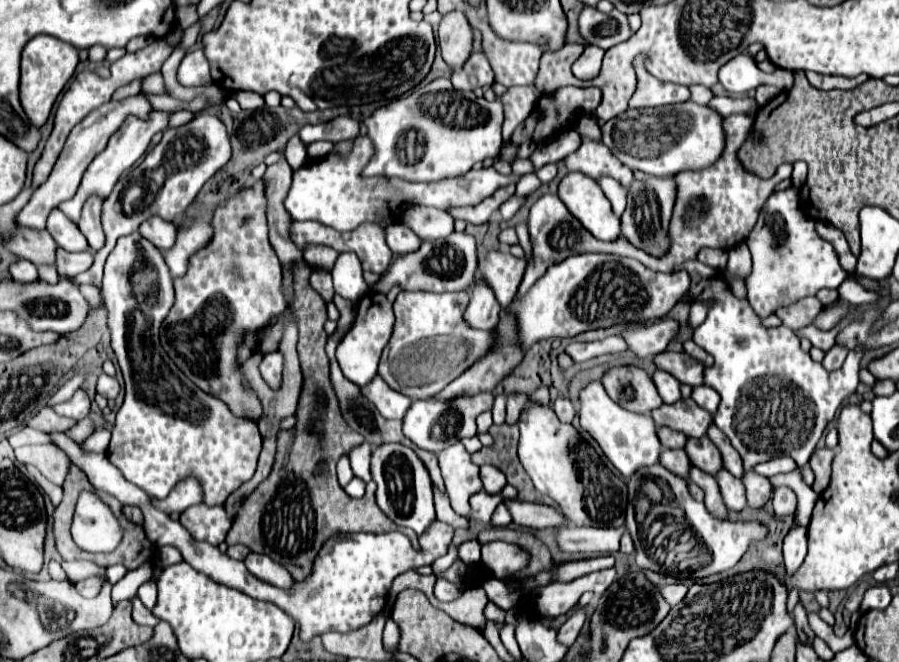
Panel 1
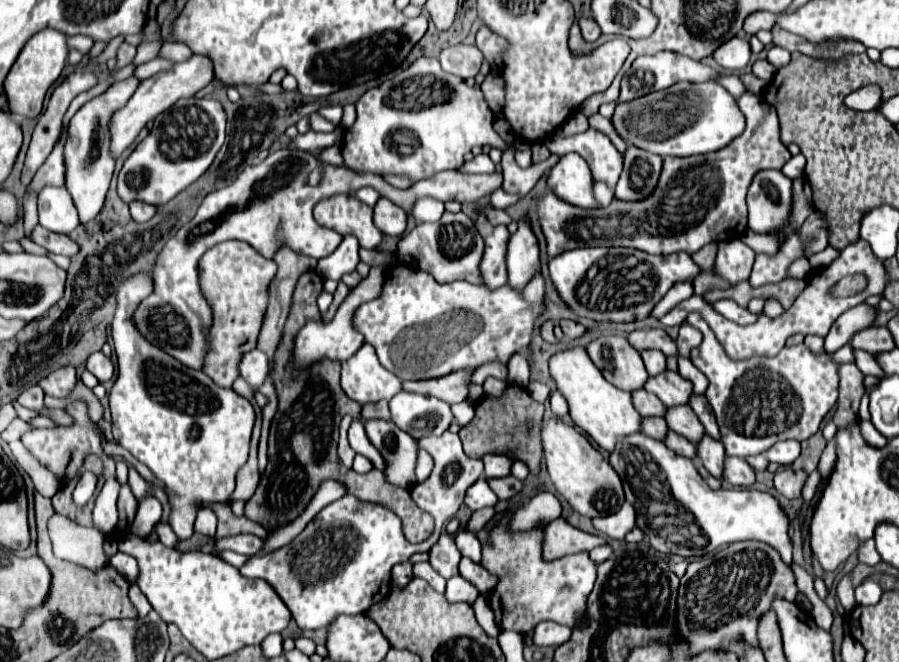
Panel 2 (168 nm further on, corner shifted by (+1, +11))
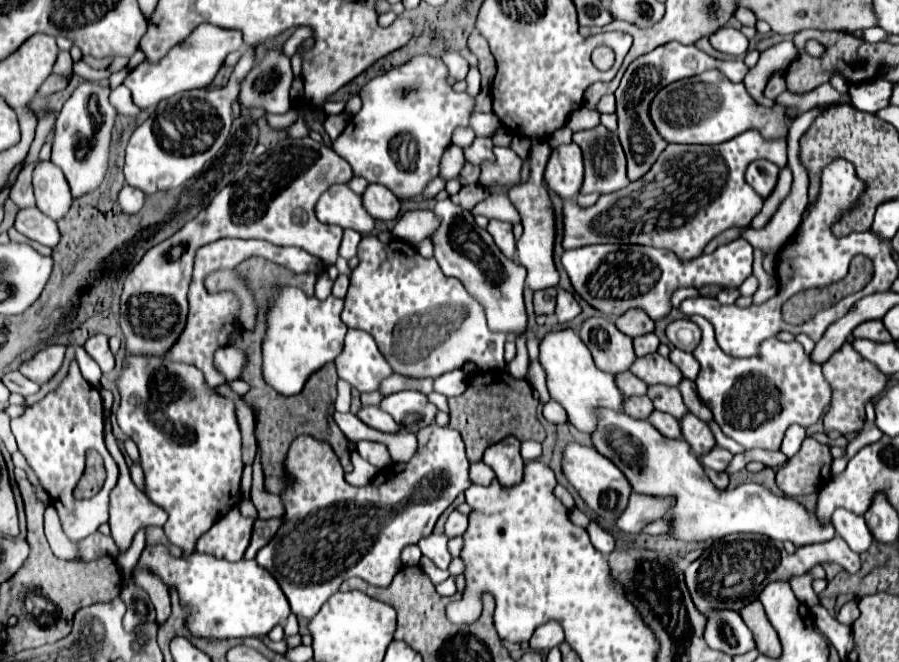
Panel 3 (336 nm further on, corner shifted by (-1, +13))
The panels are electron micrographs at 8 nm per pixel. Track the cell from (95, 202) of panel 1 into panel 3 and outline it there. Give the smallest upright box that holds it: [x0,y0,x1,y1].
[53,82,115,198]

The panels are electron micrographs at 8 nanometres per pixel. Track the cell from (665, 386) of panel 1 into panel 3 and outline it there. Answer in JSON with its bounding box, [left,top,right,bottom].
[633,332,659,356]

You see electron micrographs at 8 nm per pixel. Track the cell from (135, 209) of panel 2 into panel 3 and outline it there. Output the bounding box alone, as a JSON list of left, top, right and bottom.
[119,184,145,214]

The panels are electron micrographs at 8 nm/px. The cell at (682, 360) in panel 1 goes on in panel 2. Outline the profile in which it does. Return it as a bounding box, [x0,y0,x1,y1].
[629,328,679,356]

